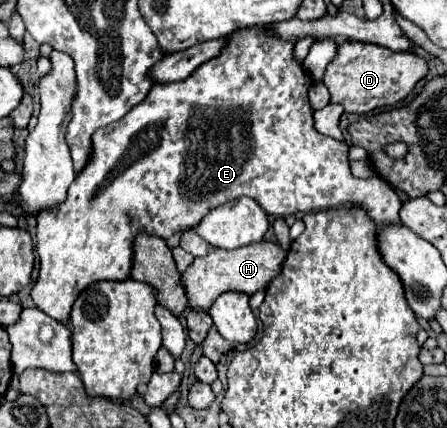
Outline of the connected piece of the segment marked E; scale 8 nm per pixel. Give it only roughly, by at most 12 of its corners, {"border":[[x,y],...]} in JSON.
{"border":[[265,27],[93,133],[37,215],[35,307],[69,323],[131,241],[253,197],[401,223],[313,127]]}

